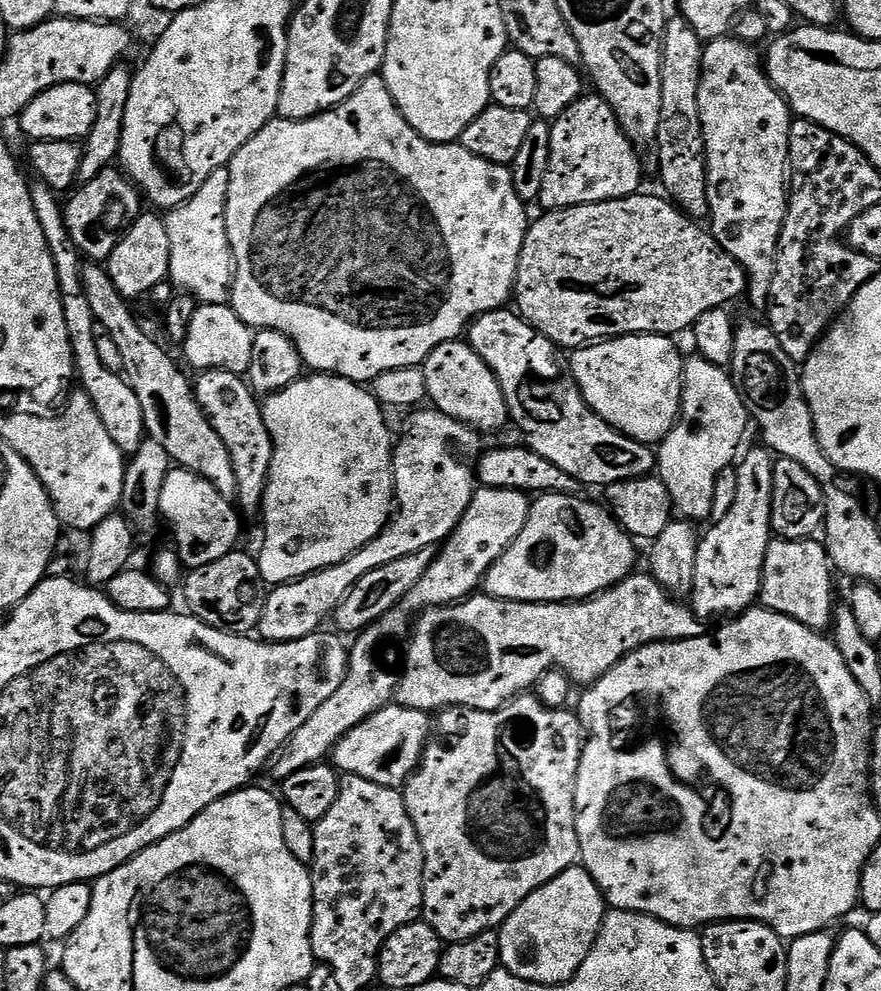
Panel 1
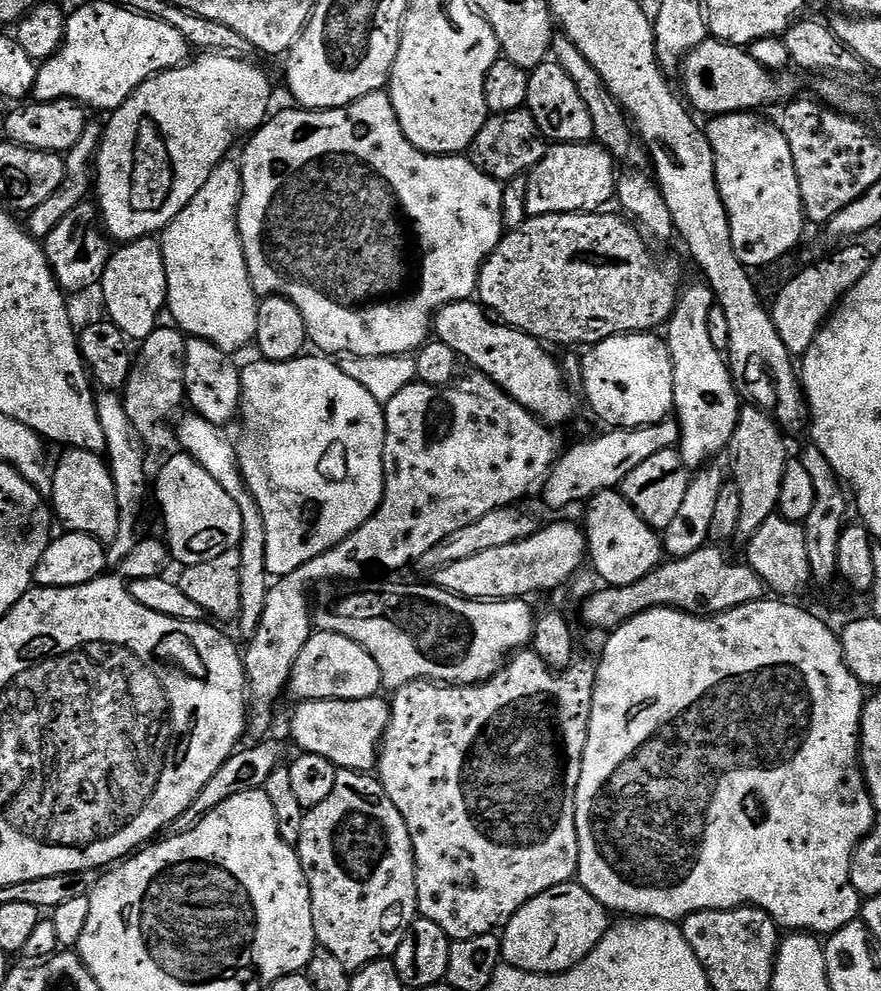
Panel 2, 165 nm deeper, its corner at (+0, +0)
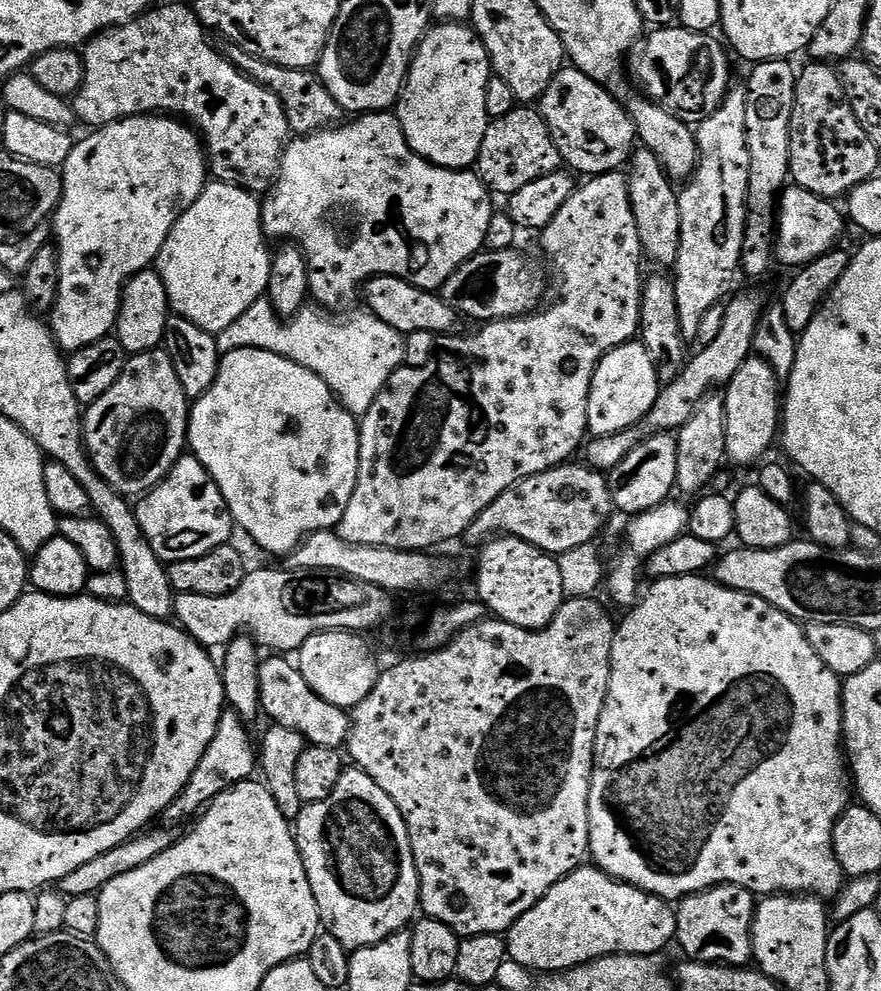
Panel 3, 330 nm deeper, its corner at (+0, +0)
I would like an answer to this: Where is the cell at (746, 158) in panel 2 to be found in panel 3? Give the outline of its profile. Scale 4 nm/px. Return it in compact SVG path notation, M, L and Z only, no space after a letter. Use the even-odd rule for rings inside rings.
M795 186L785 187L778 201L778 215L774 233L774 256L791 270L813 264L820 256L833 251L844 232L845 217L833 201L815 196L810 190Z

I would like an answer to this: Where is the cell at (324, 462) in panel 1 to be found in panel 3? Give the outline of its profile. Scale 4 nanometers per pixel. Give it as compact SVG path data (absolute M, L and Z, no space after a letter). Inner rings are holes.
M234 350L225 352L220 358L218 378L206 394L199 396L191 405L188 417L188 443L191 455L200 460L205 469L212 473L216 483L220 486L225 499L235 519L248 531L248 536L260 548L273 552L276 556L287 557L305 543L306 538L317 532L335 529L343 520L346 510L352 501L356 484L360 481L360 426L357 417L342 407L336 399L330 386L318 378L306 366L298 366L298 362L290 362L278 354L270 354L266 350Z

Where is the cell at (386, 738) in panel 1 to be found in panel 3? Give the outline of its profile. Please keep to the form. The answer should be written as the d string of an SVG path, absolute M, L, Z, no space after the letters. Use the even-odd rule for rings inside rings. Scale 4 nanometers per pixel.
M272 654L260 666L260 706L263 715L278 726L286 726L304 736L311 746L343 749L348 743L348 735L352 729L351 715L345 709L334 706L334 702L326 702L306 682L299 667L292 664L291 659L280 654Z

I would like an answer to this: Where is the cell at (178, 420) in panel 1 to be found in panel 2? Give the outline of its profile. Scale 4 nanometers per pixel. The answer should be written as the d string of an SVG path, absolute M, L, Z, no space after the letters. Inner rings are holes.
M195 414L183 416L179 417L178 423L175 425L179 447L184 447L181 449L187 455L192 456L194 462L198 462L198 466L202 466L202 470L206 470L206 474L210 474L210 478L214 478L214 482L218 482L218 486L222 486L222 490L226 490L226 494L230 494L230 498L234 498L234 502L242 514L242 538L238 545L240 557L242 558L242 606L240 607L238 627L240 627L240 632L244 635L244 638L250 638L258 630L258 622L262 622L262 610L266 610L266 594L270 587L270 577L266 570L266 524L262 522L262 512L258 510L256 499L250 494L250 490L244 481L244 476L240 473L240 461L236 458L236 449L233 441L228 441L220 433L223 431L217 425L206 422L206 418Z

